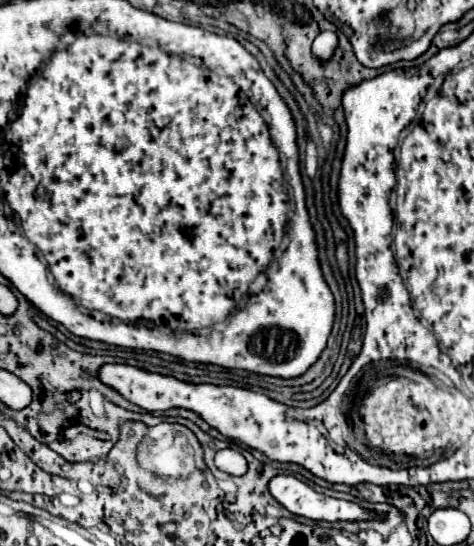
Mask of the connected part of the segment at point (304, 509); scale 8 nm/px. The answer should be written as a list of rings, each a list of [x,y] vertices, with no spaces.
[[[276,475],[274,479],[270,479],[270,495],[282,507],[286,507],[292,515],[300,515],[300,517],[314,519],[314,521],[384,521],[386,519],[386,513],[370,511],[370,509],[360,507],[358,503],[322,495],[292,475]]]

